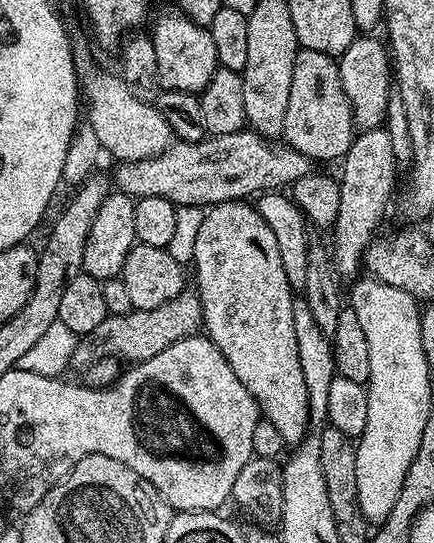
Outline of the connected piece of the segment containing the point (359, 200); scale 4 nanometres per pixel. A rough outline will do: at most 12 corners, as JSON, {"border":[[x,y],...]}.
{"border":[[384,127],[341,158],[332,230],[339,278],[354,279],[383,228],[400,166]]}

